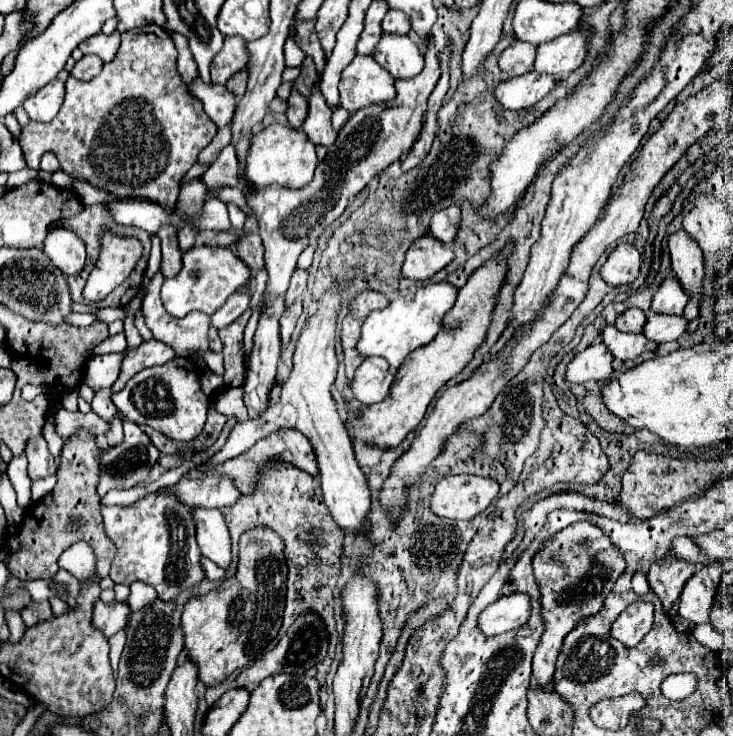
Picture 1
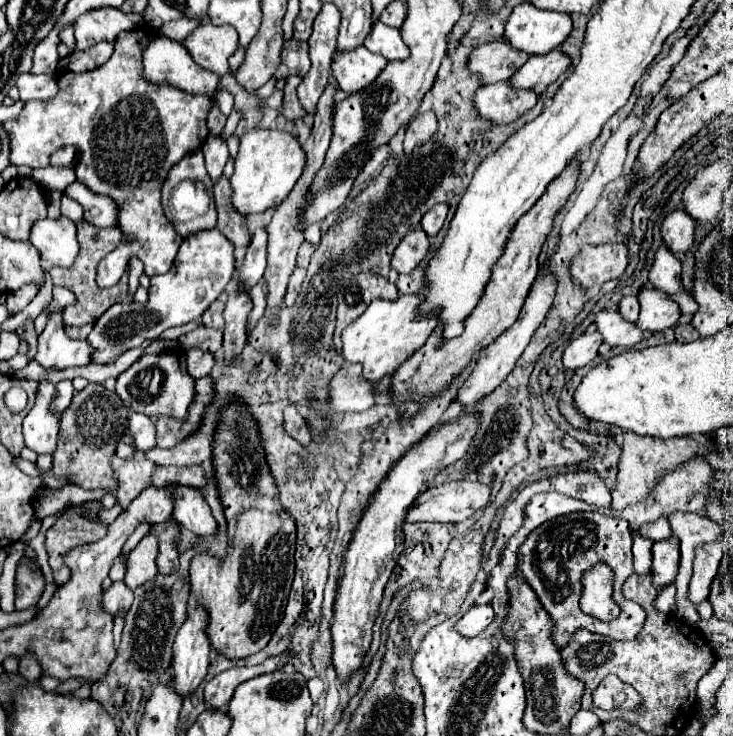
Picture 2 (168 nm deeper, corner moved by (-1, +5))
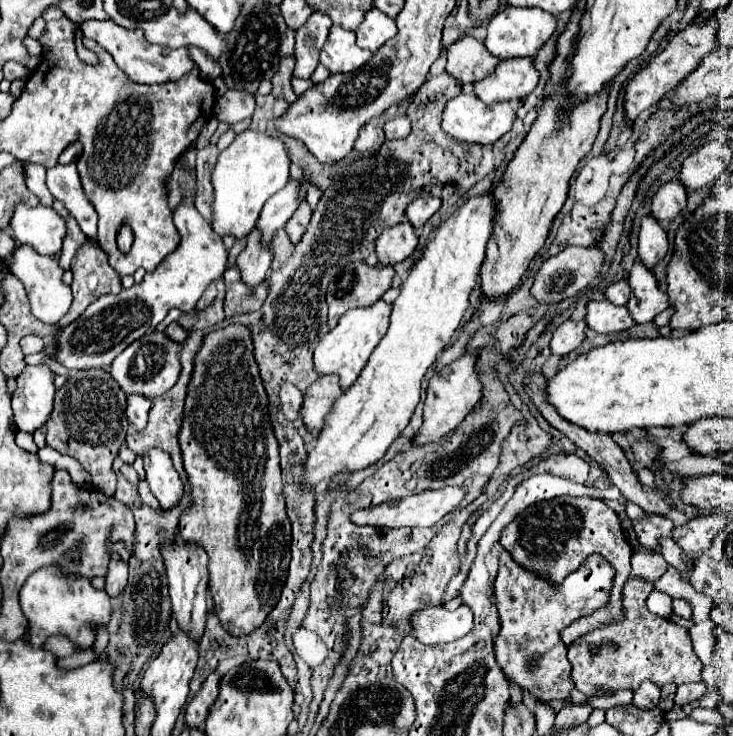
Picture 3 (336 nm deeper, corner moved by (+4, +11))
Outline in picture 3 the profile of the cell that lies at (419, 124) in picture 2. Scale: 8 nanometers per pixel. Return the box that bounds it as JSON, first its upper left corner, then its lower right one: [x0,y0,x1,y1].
[383,116,411,140]

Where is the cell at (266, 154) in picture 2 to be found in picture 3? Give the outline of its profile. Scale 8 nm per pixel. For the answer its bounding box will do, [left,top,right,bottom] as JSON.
[211,130,289,238]

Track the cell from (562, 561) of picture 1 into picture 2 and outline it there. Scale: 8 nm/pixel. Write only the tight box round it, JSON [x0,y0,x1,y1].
[518,512,646,648]

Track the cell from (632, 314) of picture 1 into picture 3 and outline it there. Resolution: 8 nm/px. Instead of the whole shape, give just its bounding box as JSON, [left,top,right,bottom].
[605,280,631,306]

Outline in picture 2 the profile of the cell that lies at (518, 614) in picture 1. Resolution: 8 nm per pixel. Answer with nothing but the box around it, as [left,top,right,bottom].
[456,604,496,636]

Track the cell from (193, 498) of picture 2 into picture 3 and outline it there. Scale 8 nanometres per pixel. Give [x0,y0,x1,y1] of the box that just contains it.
[143,448,183,508]

